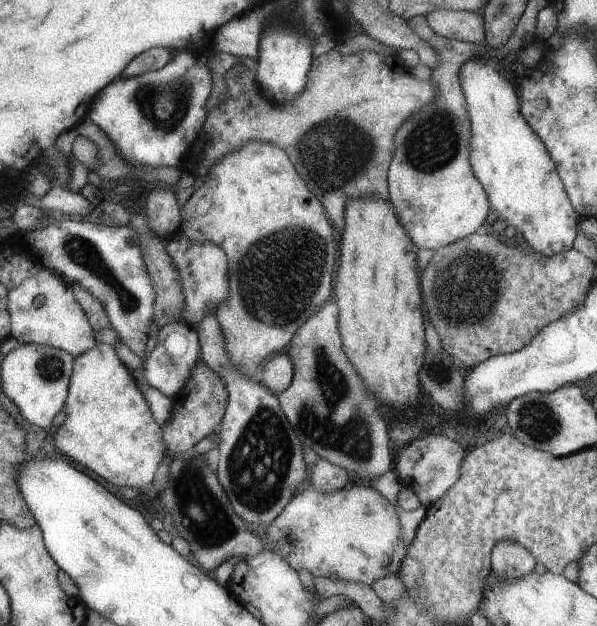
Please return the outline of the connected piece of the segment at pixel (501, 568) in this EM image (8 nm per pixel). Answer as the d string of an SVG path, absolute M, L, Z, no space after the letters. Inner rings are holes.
M500 540L492 546L490 564L497 580L520 580L532 572L536 560L520 544Z

